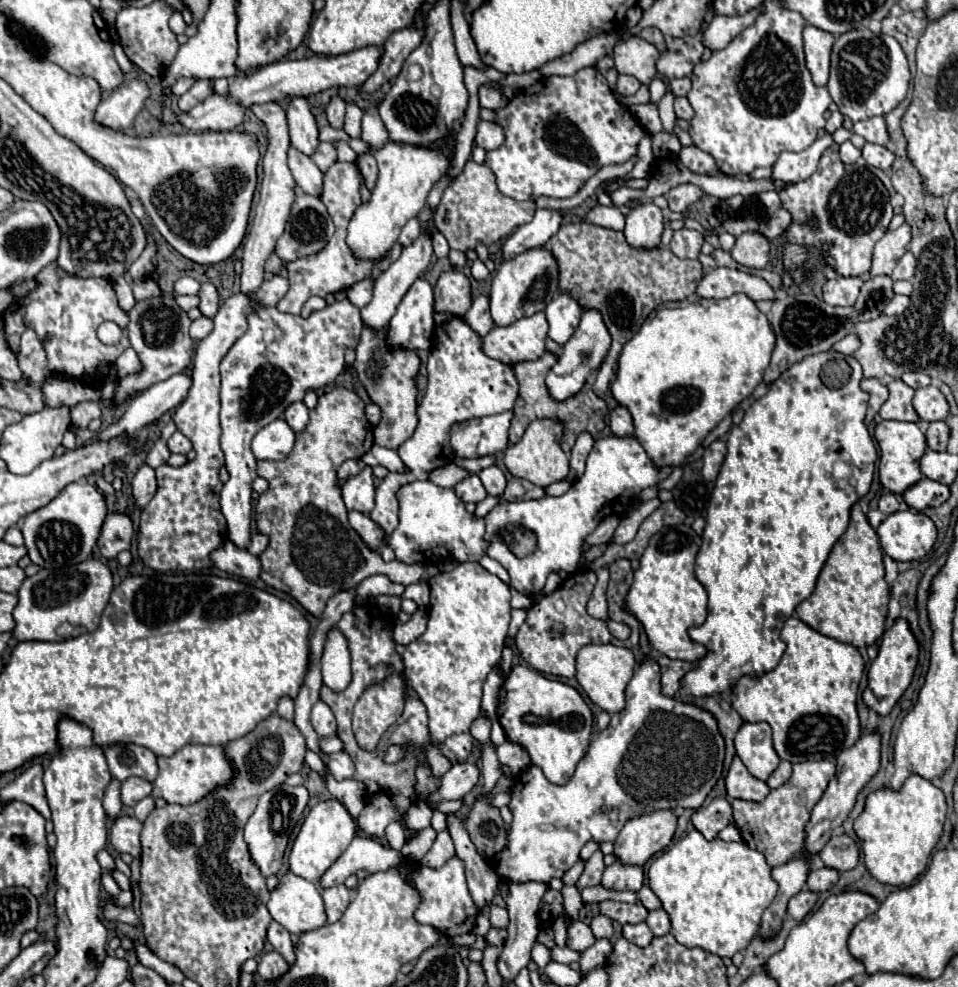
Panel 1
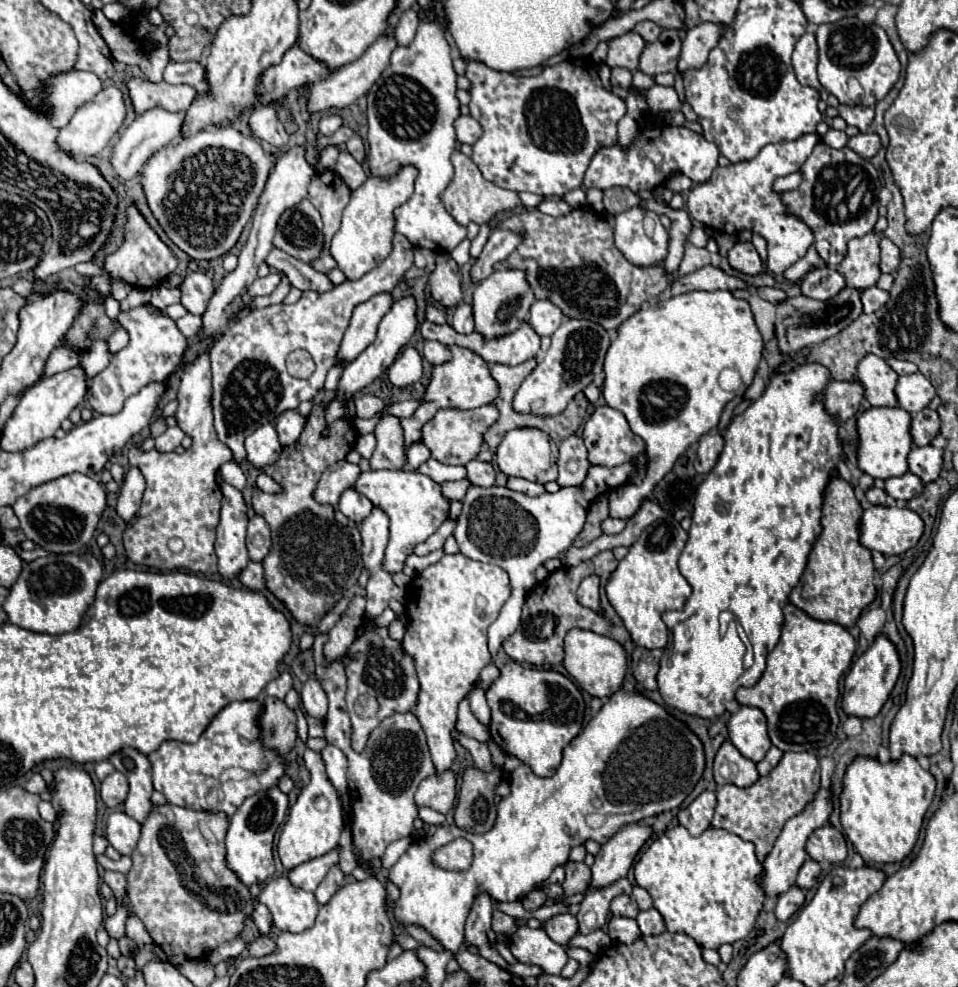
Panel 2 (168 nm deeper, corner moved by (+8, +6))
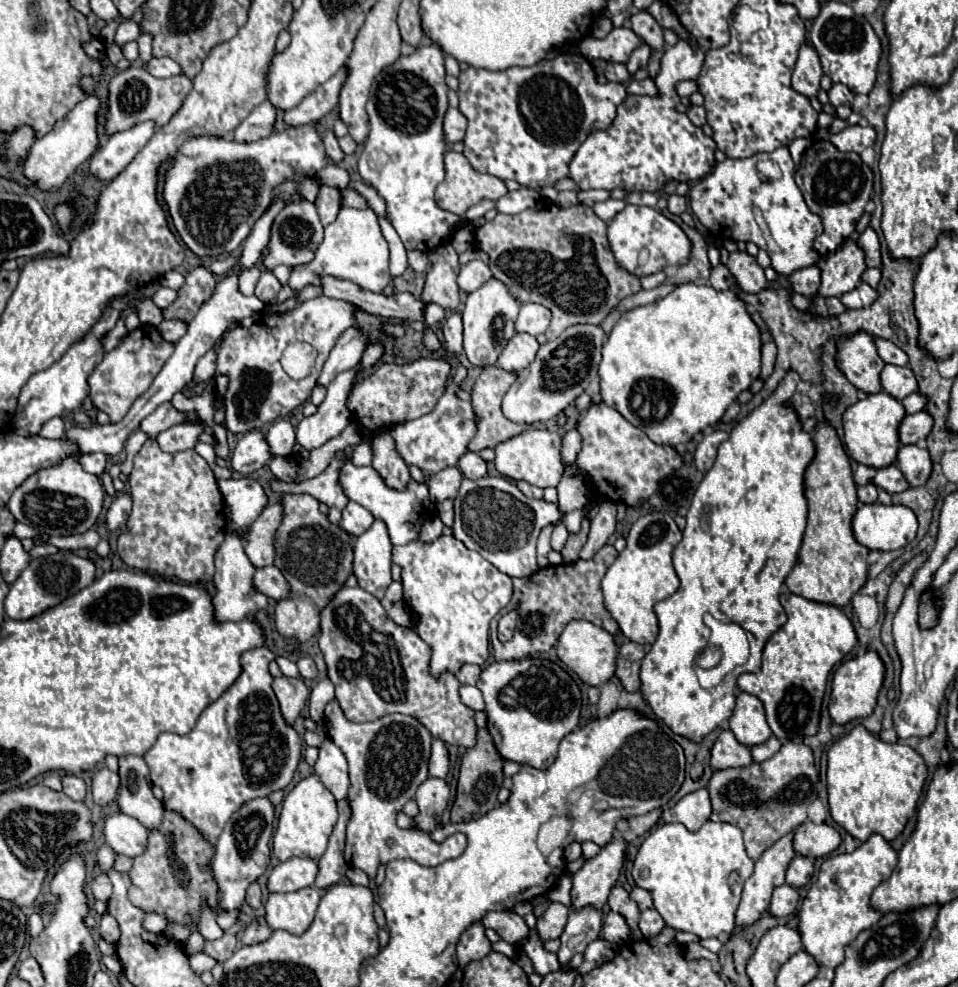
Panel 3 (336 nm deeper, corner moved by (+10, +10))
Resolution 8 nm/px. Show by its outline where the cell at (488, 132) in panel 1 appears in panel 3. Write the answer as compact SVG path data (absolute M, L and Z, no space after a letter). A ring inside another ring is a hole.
M450 108L444 118L444 134L448 142L460 142L464 140L464 130L468 126L468 120L464 114L460 114L458 108Z

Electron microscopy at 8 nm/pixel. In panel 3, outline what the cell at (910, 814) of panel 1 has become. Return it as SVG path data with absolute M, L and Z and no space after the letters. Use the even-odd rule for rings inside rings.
M856 726L828 750L828 800L832 818L860 842L866 842L872 834L880 834L886 842L892 842L916 814L926 778L928 768L916 750L902 742L886 744L864 726Z

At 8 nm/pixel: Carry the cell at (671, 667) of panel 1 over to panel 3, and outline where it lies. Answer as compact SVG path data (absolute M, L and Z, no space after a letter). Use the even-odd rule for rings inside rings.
M626 642L620 646L616 676L622 680L628 692L640 690L640 662L644 654L648 654L648 650L650 650L648 644L636 644L636 642Z

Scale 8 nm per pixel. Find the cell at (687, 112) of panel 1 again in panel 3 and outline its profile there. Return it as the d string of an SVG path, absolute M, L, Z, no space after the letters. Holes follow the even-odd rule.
M690 106L686 114L688 114L688 118L692 120L694 126L702 126L702 124L706 124L706 112L704 112L702 106Z

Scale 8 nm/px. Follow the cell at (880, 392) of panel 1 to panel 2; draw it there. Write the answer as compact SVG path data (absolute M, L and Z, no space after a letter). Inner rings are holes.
M830 380L824 388L824 410L836 418L836 422L846 422L852 418L864 398L860 382L834 382Z

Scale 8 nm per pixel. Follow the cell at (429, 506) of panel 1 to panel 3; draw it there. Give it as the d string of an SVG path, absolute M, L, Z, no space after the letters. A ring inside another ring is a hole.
M350 460L346 462L346 466L340 472L340 484L346 492L346 496L358 504L362 504L364 508L368 508L374 518L380 518L386 522L388 526L388 534L392 544L400 546L400 544L408 544L412 540L418 538L420 528L426 520L430 520L436 514L436 506L430 496L428 496L428 486L426 482L416 482L410 480L408 486L404 490L396 490L390 488L384 478L380 478L380 474L372 468L372 466L354 466Z

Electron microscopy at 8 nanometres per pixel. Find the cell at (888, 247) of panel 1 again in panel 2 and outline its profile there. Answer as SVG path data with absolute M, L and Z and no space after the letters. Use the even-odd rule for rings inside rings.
M870 232L864 238L852 238L848 242L846 258L838 266L838 272L844 276L848 288L866 290L876 286L880 278L878 238L880 234Z

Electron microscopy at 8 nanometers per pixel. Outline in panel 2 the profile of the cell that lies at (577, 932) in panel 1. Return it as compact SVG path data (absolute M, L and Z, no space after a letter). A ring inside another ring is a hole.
M556 914L544 922L544 930L556 944L566 946L566 942L578 932L578 922L572 914Z

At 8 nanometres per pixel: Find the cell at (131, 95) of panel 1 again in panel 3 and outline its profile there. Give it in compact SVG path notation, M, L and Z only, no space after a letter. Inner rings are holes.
M88 94L62 120L58 120L46 136L36 140L36 144L30 150L30 156L24 162L26 178L30 178L40 190L56 190L82 162L88 162L92 154L98 150L98 132L96 132L98 110L100 110L98 96Z

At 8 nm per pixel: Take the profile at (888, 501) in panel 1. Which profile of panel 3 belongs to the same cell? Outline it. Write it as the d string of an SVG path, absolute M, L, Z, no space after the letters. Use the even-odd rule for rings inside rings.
M870 482L870 484L866 484L866 486L860 486L858 488L858 498L860 498L860 502L864 502L864 504L872 504L872 502L876 502L876 498L878 498L878 490L876 490L876 486Z

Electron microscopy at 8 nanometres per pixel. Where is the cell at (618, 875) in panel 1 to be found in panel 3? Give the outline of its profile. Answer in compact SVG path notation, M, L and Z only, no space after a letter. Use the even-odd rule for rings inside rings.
M594 906L572 910L568 924L560 936L562 946L558 950L558 960L562 968L568 964L572 954L584 952L584 948L600 936L600 930L602 930L602 910L596 910Z

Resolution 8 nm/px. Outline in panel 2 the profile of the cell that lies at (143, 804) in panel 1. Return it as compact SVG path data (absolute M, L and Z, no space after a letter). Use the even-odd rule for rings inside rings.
M124 748L116 752L114 756L110 756L110 762L114 764L118 772L122 772L128 778L130 790L124 802L124 812L142 824L152 812L150 796L154 792L152 768L150 768L148 758L134 748Z

